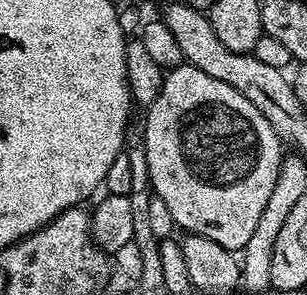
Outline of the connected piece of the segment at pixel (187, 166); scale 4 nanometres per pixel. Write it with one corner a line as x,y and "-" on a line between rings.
183,62
181,67
169,68
163,74
160,97
156,97
156,101
152,101
152,105
145,108
144,115
146,115
144,142
148,157
148,173
157,202
159,199
166,206
167,213
174,218
176,226
183,227
183,232
203,235
208,237
208,241
216,241
216,245
224,245
224,249
235,253
241,252
242,247
248,245
248,237
252,237
252,233
256,233
256,224
260,221
260,213
264,213
264,205
268,205
268,197
272,197
272,189
278,180
278,171
282,168
284,158
284,144
272,129
272,125
268,125
264,113
260,113
260,109
256,109
256,105
252,105
252,101
248,101
248,97
244,97
236,89
232,89
232,85
228,85
224,81
216,81
216,77
208,77
208,73
196,69
190,63

